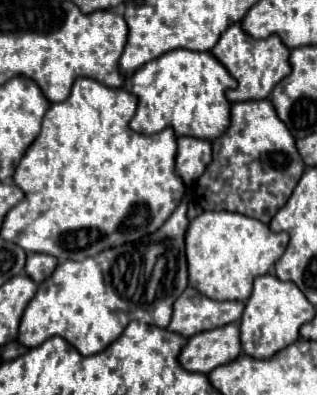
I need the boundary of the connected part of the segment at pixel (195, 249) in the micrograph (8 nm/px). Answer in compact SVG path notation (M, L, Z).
M206 211L192 219L186 233L186 259L188 259L188 275L190 287L202 291L202 295L218 301L246 301L252 295L252 283L258 275L266 275L274 263L282 257L288 245L286 233L274 233L268 225L258 219L250 219L246 215L230 213L230 211Z

